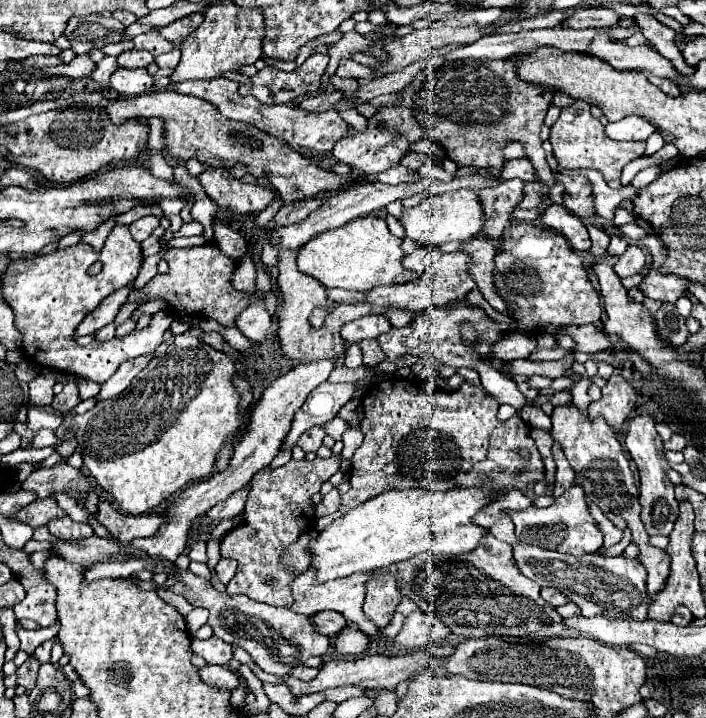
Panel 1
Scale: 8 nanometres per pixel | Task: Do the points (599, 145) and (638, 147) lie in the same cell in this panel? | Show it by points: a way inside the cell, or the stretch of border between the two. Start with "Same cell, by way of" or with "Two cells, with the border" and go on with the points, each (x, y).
Same cell, by way of (619, 146)

